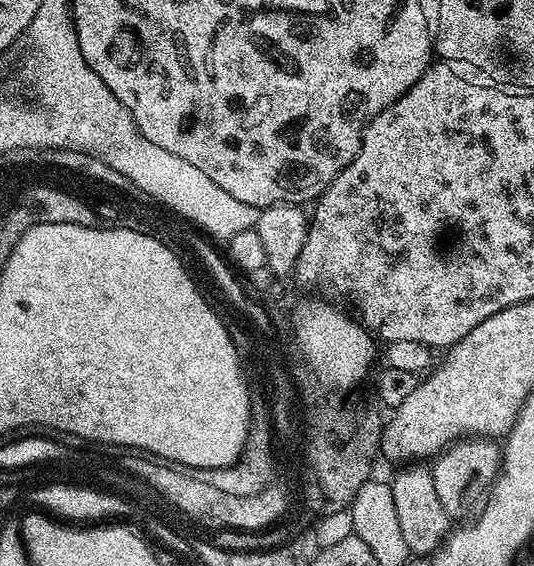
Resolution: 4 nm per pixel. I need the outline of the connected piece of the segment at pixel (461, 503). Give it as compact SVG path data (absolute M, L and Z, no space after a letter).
M465 437L449 445L444 452L437 453L430 468L439 502L449 518L456 519L470 512L472 504L487 494L502 468L502 449L495 440L486 437Z

